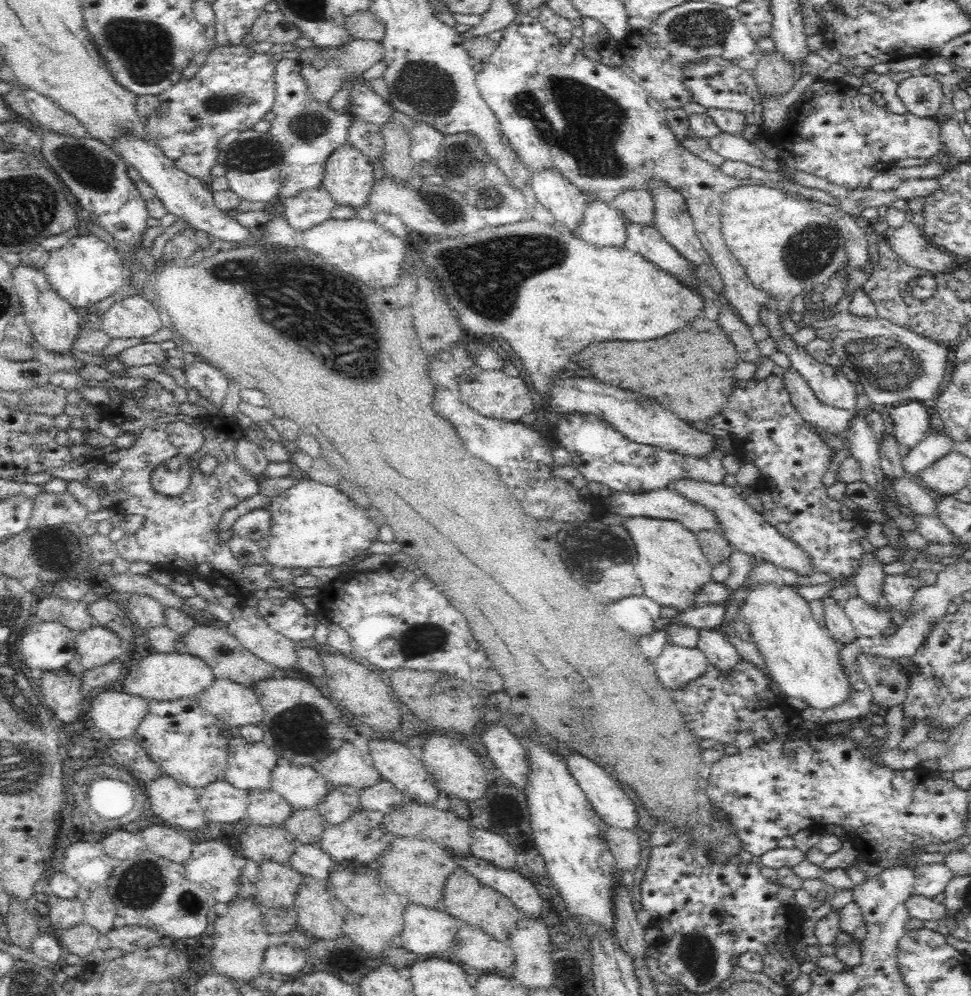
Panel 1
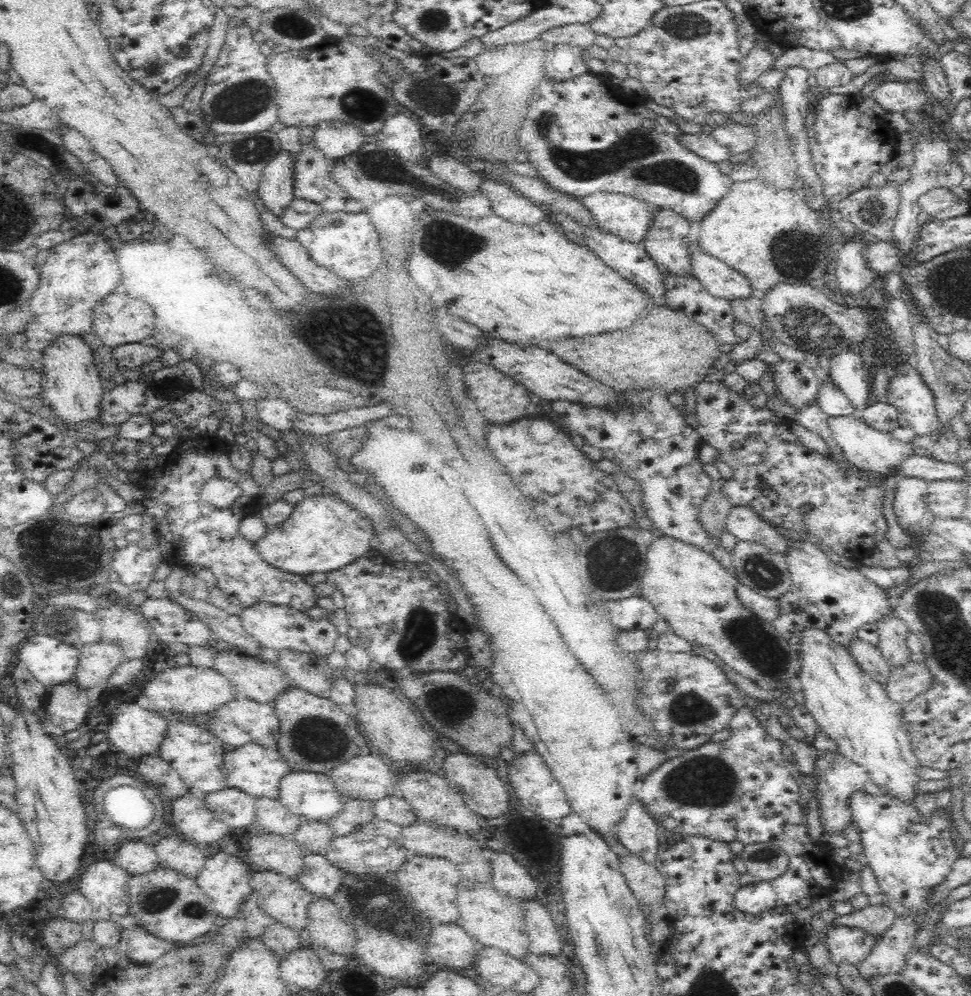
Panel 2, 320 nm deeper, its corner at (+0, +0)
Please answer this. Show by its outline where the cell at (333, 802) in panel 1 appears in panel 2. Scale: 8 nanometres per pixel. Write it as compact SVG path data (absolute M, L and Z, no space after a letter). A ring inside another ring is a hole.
M345 799L344 810L339 812L329 824L336 837L352 834L374 820L373 802L360 799Z

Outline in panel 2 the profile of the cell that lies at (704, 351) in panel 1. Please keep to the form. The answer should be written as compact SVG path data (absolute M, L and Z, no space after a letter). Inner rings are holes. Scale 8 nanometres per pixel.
M650 306L648 314L626 330L588 338L560 338L550 342L549 348L562 362L620 393L642 388L660 388L664 392L686 390L704 381L708 372L706 380L716 376L719 368L716 359L724 349L705 326L664 306Z

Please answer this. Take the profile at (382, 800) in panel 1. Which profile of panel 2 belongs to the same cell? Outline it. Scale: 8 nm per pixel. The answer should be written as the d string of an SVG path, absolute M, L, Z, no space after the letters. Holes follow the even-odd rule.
M399 793L373 802L373 811L378 820L388 820L401 827L416 823L413 806Z

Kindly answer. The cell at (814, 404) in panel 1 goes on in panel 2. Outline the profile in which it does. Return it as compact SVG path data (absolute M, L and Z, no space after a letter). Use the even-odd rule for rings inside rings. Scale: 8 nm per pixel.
M861 415L857 416L832 416L829 417L828 427L832 431L832 438L836 441L836 444L841 448L847 460L860 470L869 470L869 472L877 472L881 474L882 478L892 478L892 476L896 476L896 472L898 472L898 466L900 466L900 462L904 460L904 458L908 458L908 456L912 456L915 453L919 453L912 442L903 442L898 439L894 439L891 433L880 432L871 426L868 426L865 421L862 419Z

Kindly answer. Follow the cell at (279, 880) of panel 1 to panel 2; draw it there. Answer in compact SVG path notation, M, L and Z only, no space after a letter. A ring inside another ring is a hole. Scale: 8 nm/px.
M272 871L252 874L252 886L262 890L266 914L290 930L304 931L309 924L308 904L315 896L301 887L297 878Z

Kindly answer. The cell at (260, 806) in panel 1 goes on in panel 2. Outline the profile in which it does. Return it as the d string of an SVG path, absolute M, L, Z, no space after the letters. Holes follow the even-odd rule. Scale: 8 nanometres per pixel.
M256 798L256 824L270 834L296 832L301 823L300 817L293 814L281 802L271 798Z

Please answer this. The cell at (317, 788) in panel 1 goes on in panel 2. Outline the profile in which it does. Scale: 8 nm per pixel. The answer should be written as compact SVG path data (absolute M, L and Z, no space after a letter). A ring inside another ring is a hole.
M292 771L280 782L282 806L307 820L332 820L344 810L345 799L327 774Z

